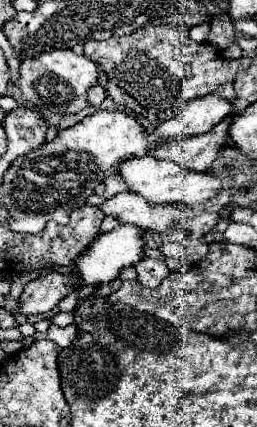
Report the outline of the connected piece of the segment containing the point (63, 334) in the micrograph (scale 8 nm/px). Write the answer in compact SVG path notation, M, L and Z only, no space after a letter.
M52 324L46 332L36 332L32 338L34 338L34 340L38 340L38 338L48 338L48 340L56 342L60 348L66 348L66 346L70 346L70 344L72 344L74 336L76 336L76 328L74 328L74 326L58 328L58 326L54 326L54 324Z

